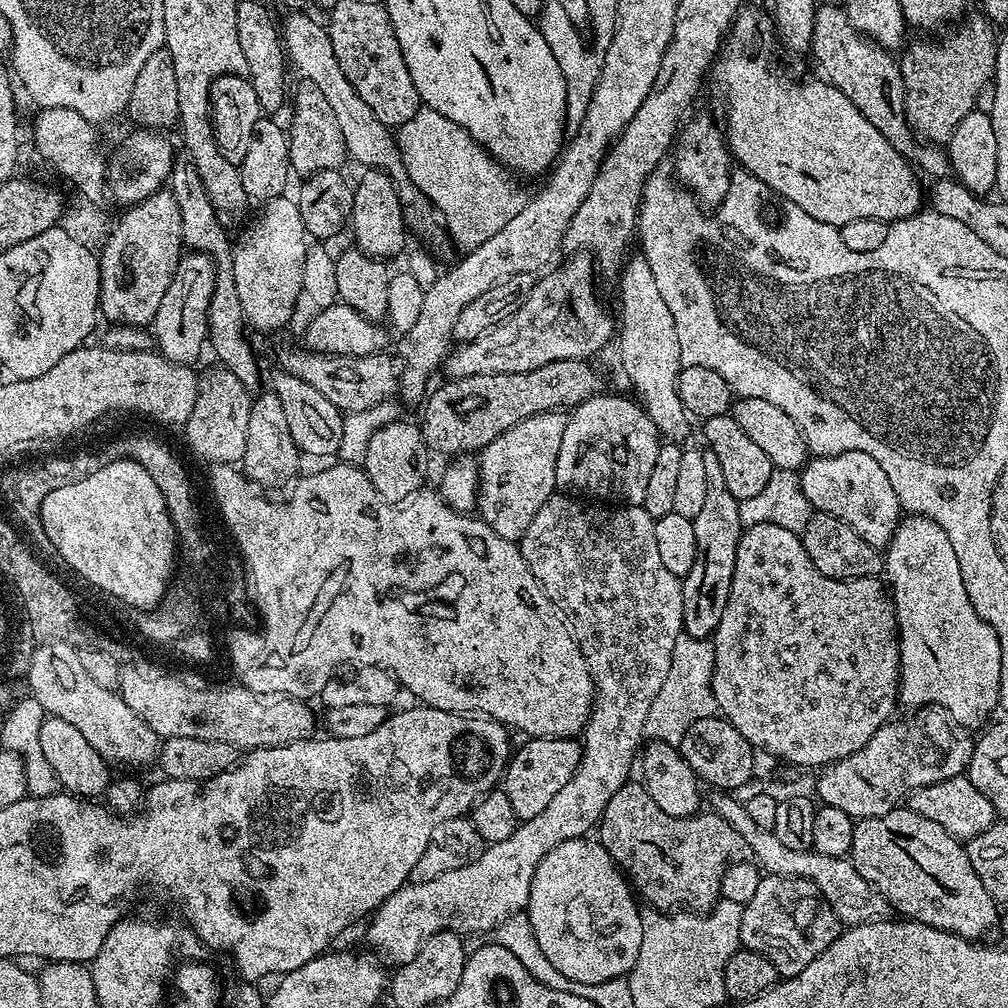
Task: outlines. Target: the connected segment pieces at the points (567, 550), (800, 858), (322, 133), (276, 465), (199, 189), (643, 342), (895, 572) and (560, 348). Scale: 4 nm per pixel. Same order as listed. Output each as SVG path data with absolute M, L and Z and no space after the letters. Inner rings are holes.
M553 494L542 506L542 510L538 510L538 514L534 514L534 518L530 522L530 530L526 530L526 534L518 542L518 547L524 556L524 561L528 564L528 569L532 571L534 578L540 584L540 588L548 596L548 599L556 605L556 611L566 621L572 637L576 639L577 646L586 658L586 666L590 670L594 685L592 713L588 716L588 721L584 724L582 733L580 765L578 770L574 770L570 782L566 782L566 786L562 786L562 790L558 790L558 794L554 794L554 798L550 798L546 810L542 810L542 814L538 814L534 818L517 823L514 834L510 834L510 838L506 838L503 842L494 842L487 845L481 851L480 856L474 858L474 862L470 862L466 866L458 866L458 870L449 870L446 874L438 874L438 878L430 878L430 882L418 882L417 884L409 882L405 884L397 892L390 894L390 898L386 898L386 902L380 904L380 907L371 917L370 923L372 925L368 928L368 940L372 943L370 945L371 951L377 957L382 958L385 965L399 966L410 962L410 958L414 958L414 954L418 954L418 950L422 950L422 942L426 942L426 938L430 938L439 932L455 932L457 934L484 932L484 934L488 934L506 918L523 913L528 907L530 882L533 881L534 870L538 868L538 862L550 850L554 850L554 846L558 846L567 840L587 837L591 833L588 831L591 828L593 831L599 825L600 816L606 810L606 802L610 802L610 798L614 798L614 794L618 794L622 785L629 783L631 776L628 775L631 772L633 775L634 765L637 763L638 753L641 751L642 741L645 739L644 727L646 726L646 714L650 714L650 702L654 702L658 690L662 690L662 682L666 682L666 673L670 671L670 658L674 650L674 642L678 642L678 638L684 632L684 623L682 622L682 590L684 586L681 577L670 574L670 570L666 570L666 565L658 554L658 542L654 538L655 525L655 519L650 514L646 514L646 510L642 506L605 506L600 502L585 502L572 494Z
M716 794L710 804L711 811L717 812L742 838L746 838L746 846L752 851L751 859L767 875L785 876L786 878L806 878L818 886L818 890L824 895L824 901L832 907L834 914L840 919L841 925L865 924L871 920L882 920L889 915L890 905L881 892L876 891L862 874L858 874L851 859L843 856L831 856L830 854L818 854L812 850L790 850L778 839L772 830L762 830L754 826L750 814L746 814L744 800L735 800L732 794Z
M301 79L296 93L291 93L292 125L287 125L288 133L288 163L291 171L307 178L318 170L339 169L340 163L346 160L342 130L338 130L338 122L334 118L334 110L330 110L330 102L322 98L322 90L309 80Z
M271 390L263 392L265 393L259 393L252 402L250 421L247 423L246 448L243 450L240 466L253 485L274 488L299 473L298 464L302 456L289 431L278 396Z
M180 154L175 157L172 161L172 173L168 176L168 183L167 187L170 189L172 196L176 199L178 202L178 214L181 215L181 222L182 222L182 238L184 239L185 245L191 251L193 252L201 252L203 256L208 256L210 259L212 259L213 264L216 266L216 281L214 282L214 294L210 298L210 308L208 310L208 339L207 343L210 345L210 348L213 348L214 351L216 351L216 356L221 365L223 367L226 367L230 370L230 374L234 374L234 378L238 378L238 382L242 382L242 386L246 386L246 390L250 393L255 393L257 389L260 387L259 384L262 384L262 378L260 382L260 364L258 361L256 361L256 352L254 349L252 349L252 344L250 341L247 340L246 337L244 337L244 328L246 329L246 319L243 314L242 305L240 301L238 300L238 293L237 293L237 287L234 284L234 270L232 269L232 252L233 252L233 241L229 238L230 232L229 229L224 228L221 226L221 224L218 222L218 218L214 214L214 206L210 206L210 198L206 194L206 186L202 186L202 178L198 175L198 170L194 170L194 166L192 165L192 161L188 159L187 155Z
M631 253L621 267L620 314L618 318L618 350L622 368L638 397L645 414L654 422L657 433L664 438L680 438L688 432L690 413L682 406L677 380L684 365L681 362L677 326L674 316L662 298L650 264L643 253Z
M905 515L883 558L900 637L899 703L942 708L959 727L979 729L1000 702L1002 646L966 594L946 530L925 516Z
M581 250L571 253L567 259L561 268L553 267L544 274L549 276L541 275L533 283L526 302L522 302L510 318L488 328L481 336L457 343L444 361L443 371L448 371L447 375L454 380L470 374L514 374L538 370L538 366L546 366L546 362L588 360L611 340L612 344L614 316L600 305L593 257Z

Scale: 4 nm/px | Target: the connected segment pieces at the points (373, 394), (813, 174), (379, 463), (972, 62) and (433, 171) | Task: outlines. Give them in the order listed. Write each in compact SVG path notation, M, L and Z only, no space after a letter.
M297 346L284 348L280 352L279 367L308 382L316 390L328 398L344 414L361 412L375 404L385 403L388 396L397 391L398 368L388 354L374 356L339 356L329 352L314 352L311 348Z
M751 6L745 7L732 24L732 31L726 37L726 47L721 51L716 63L712 65L710 73L711 79L716 79L717 86L724 91L724 100L728 103L726 139L733 161L743 171L758 177L764 183L765 189L772 191L773 188L782 199L789 200L787 203L791 207L806 210L806 214L810 214L810 218L818 218L818 222L833 224L838 229L846 222L854 222L854 218L874 218L875 220L891 222L893 220L905 220L906 217L921 211L920 184L916 181L916 176L918 177L917 169L909 163L901 152L894 150L894 146L890 146L890 142L886 142L886 138L882 138L882 134L878 134L878 126L874 126L871 122L866 122L866 117L862 115L862 110L858 110L858 106L854 106L854 102L850 102L850 98L846 98L846 94L842 94L842 90L838 90L823 78L798 80L796 77L790 76L772 61L772 52L768 48L760 48L757 52L752 52L756 48L756 35L759 32L759 14Z
M403 418L383 424L370 437L366 446L366 454L362 459L362 467L374 490L382 494L382 498L390 501L408 500L413 494L425 487L428 476L428 459L430 453L420 433L419 423Z
M968 14L941 40L920 40L903 49L898 63L904 83L908 124L917 136L937 146L947 145L954 126L977 107L980 91L993 83L996 74L998 32L983 14Z
M421 107L414 118L410 118L410 122L400 125L395 138L400 146L400 156L404 159L408 177L444 217L445 229L460 250L477 248L479 244L486 242L486 238L494 238L494 234L498 234L498 230L502 230L502 226L506 226L506 222L510 222L514 214L523 210L526 195L518 185L512 184L513 177L502 170L501 165L493 160L489 152L485 152L469 132L450 122L450 118L438 114L433 108Z

